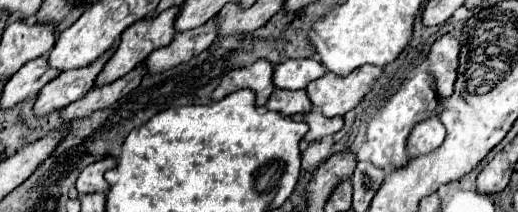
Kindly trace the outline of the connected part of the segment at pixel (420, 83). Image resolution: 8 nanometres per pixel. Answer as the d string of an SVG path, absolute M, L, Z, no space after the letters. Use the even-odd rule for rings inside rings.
M419 72L417 76L413 76L407 84L403 84L401 90L397 90L389 102L371 118L369 126L367 126L367 142L373 150L371 154L371 164L385 170L385 174L391 174L393 170L399 170L403 166L407 166L409 156L407 156L407 138L411 134L411 130L427 118L439 116L443 112L443 102L441 96L435 90L435 78L429 72Z

